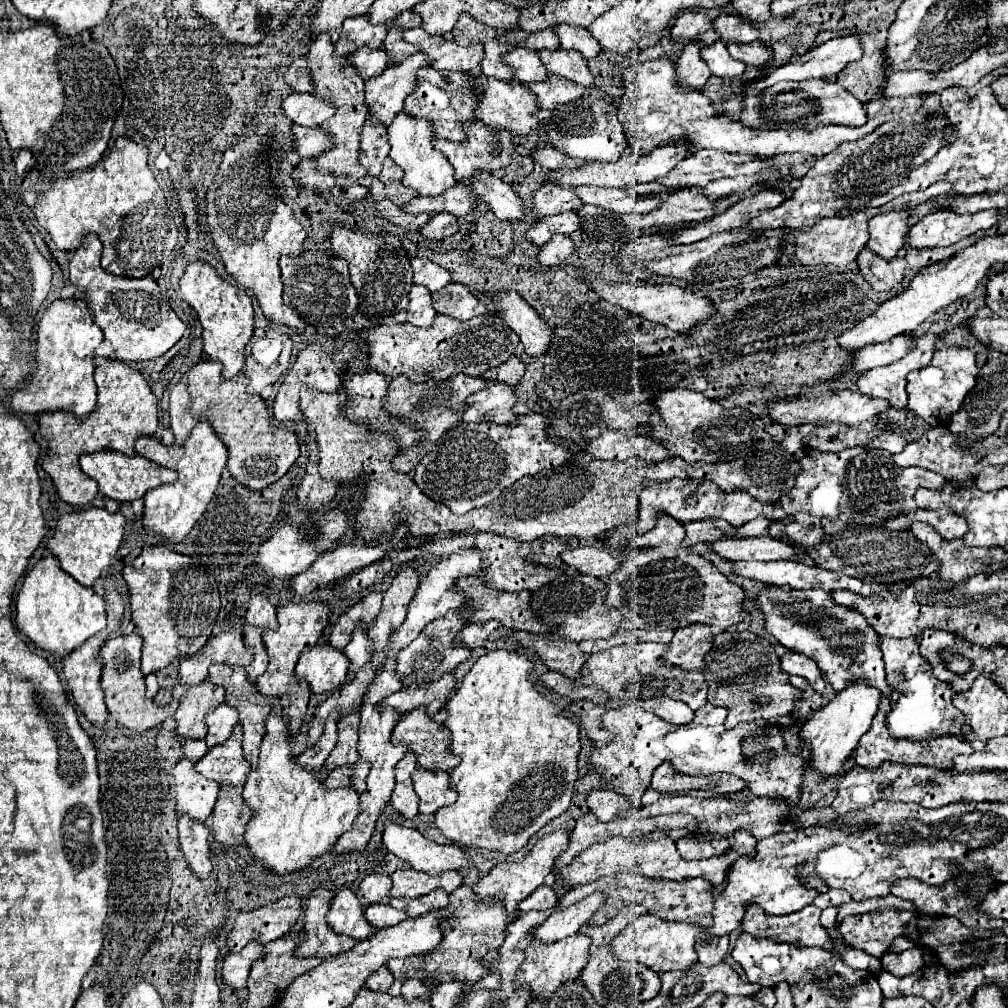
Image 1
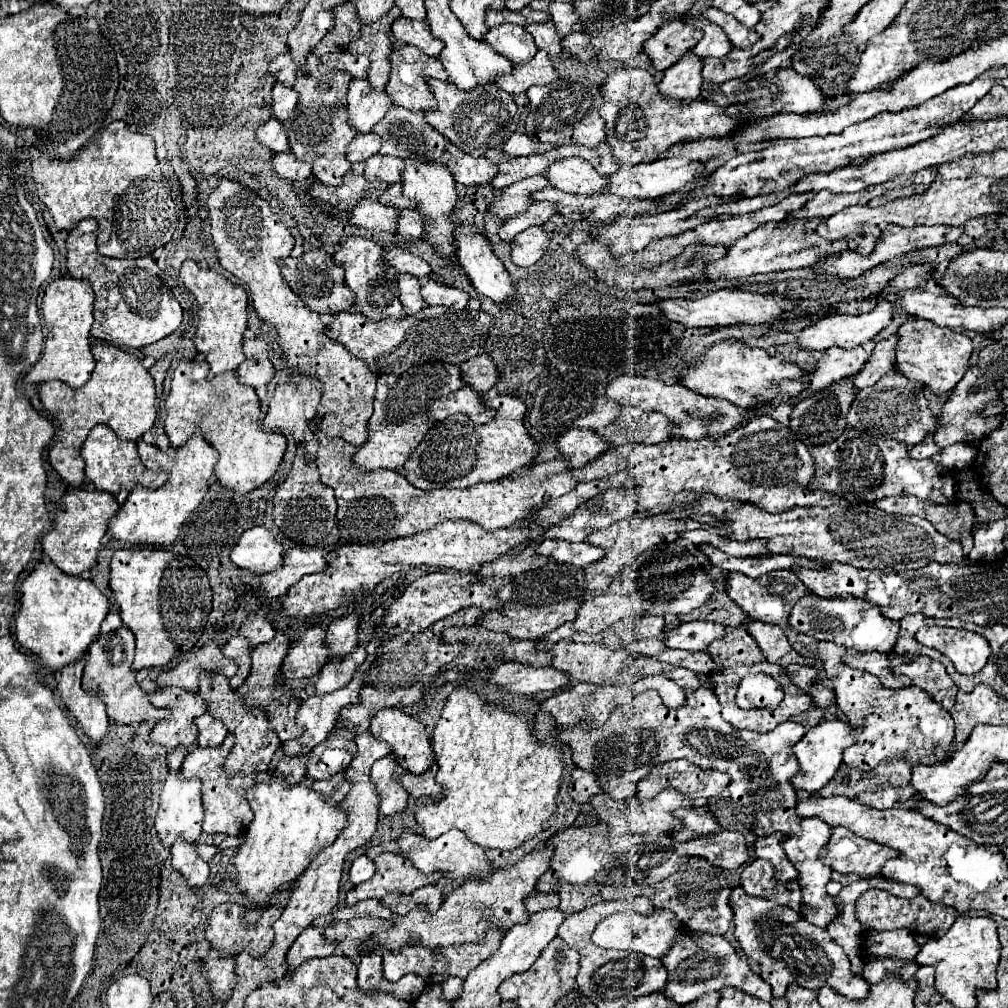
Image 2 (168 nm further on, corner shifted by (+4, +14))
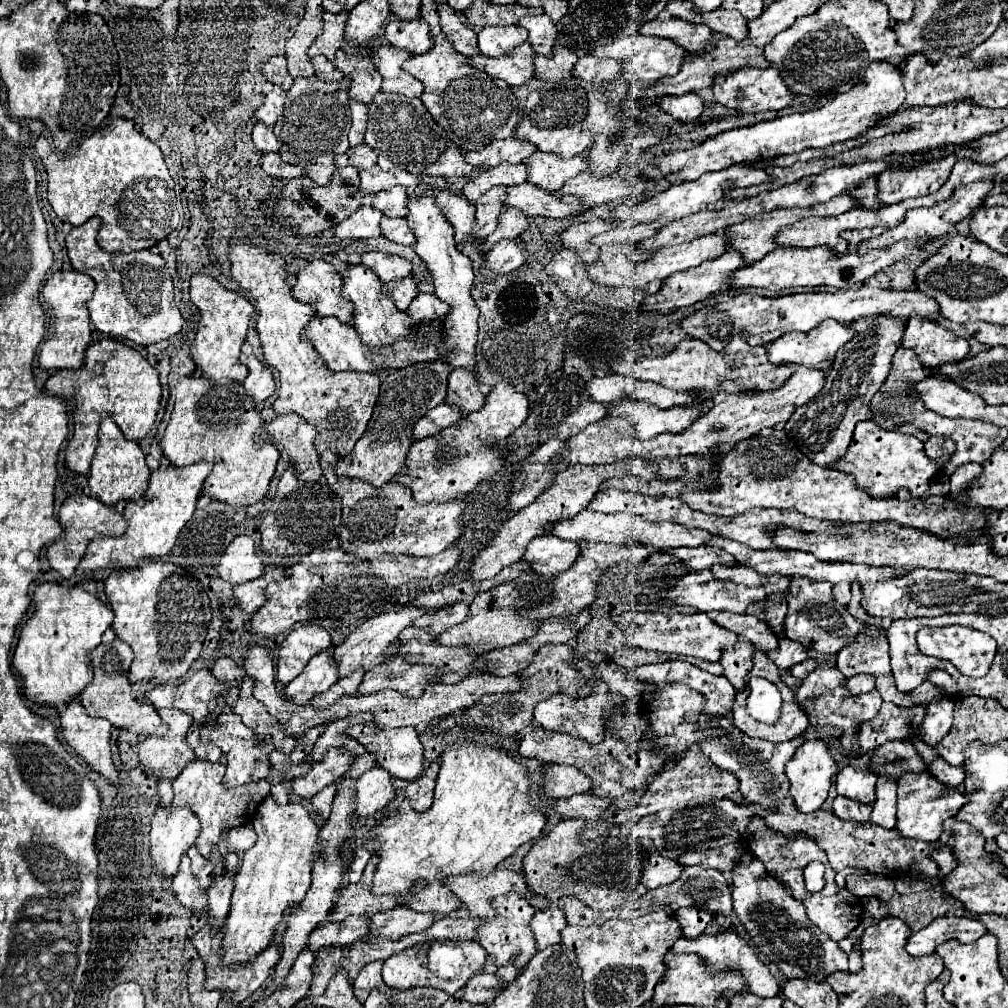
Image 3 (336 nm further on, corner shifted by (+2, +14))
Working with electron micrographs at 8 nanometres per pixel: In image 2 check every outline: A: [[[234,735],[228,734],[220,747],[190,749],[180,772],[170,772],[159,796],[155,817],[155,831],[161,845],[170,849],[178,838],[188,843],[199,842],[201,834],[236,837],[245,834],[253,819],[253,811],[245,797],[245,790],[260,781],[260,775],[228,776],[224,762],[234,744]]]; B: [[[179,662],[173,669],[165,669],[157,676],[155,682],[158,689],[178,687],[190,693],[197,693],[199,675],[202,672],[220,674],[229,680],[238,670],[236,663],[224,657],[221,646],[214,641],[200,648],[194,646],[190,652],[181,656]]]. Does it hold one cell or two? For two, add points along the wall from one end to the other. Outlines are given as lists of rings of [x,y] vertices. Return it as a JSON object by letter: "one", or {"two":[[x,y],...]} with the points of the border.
{"A":{"two":[[180,772],[188,778],[196,777],[200,782],[203,813],[201,830],[203,833]]},"B":"one"}

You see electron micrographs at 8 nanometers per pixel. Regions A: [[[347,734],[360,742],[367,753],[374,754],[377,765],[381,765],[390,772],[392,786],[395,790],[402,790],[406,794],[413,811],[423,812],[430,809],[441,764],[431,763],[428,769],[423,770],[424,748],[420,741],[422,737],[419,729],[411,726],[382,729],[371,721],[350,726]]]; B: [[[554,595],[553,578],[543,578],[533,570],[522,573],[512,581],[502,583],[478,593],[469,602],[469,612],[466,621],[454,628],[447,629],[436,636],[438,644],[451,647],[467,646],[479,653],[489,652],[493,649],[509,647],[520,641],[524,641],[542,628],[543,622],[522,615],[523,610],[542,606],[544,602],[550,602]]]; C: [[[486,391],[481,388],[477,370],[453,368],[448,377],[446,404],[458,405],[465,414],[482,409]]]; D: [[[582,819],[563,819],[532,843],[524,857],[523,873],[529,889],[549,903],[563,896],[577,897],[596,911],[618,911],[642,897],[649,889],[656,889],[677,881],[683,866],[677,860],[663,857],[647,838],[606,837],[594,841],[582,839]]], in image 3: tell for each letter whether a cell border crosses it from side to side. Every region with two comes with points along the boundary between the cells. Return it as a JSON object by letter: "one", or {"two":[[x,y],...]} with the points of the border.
{"A":{"two":[[423,770],[415,779],[399,779],[397,777],[392,779]]},"B":"one","C":"one","D":"one"}

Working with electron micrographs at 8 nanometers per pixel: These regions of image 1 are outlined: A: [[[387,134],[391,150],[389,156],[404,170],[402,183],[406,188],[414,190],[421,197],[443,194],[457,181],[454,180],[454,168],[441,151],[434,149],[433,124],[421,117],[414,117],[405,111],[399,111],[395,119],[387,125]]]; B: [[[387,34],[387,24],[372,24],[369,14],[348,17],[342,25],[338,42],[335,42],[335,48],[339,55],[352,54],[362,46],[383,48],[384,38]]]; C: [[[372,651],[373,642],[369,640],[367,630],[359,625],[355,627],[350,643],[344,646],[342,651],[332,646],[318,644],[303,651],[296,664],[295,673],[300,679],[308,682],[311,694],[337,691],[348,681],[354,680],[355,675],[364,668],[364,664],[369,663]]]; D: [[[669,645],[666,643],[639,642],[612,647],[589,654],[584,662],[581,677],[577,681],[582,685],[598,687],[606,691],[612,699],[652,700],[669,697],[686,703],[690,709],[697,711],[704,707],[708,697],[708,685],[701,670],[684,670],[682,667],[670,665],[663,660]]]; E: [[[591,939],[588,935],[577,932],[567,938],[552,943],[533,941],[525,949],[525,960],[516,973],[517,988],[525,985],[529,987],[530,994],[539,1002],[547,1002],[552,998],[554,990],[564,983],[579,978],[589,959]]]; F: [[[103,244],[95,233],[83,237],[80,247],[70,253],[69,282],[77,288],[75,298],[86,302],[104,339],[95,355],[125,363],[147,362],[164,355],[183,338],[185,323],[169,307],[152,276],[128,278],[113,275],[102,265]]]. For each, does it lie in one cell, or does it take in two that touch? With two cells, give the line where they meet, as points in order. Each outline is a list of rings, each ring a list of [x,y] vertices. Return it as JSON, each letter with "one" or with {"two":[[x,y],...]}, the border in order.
{"A":"one","B":"one","C":{"two":[[342,651],[349,662],[348,680]]},"D":"one","E":"one","F":"one"}

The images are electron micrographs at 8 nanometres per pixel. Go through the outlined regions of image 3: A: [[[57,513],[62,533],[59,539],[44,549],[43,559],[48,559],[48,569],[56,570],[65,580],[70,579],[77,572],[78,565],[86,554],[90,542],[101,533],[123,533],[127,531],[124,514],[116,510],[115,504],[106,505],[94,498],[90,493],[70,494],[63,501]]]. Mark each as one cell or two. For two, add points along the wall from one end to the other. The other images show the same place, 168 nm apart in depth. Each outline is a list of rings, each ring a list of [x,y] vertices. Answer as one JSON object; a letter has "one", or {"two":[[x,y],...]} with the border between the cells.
{"A":"one"}

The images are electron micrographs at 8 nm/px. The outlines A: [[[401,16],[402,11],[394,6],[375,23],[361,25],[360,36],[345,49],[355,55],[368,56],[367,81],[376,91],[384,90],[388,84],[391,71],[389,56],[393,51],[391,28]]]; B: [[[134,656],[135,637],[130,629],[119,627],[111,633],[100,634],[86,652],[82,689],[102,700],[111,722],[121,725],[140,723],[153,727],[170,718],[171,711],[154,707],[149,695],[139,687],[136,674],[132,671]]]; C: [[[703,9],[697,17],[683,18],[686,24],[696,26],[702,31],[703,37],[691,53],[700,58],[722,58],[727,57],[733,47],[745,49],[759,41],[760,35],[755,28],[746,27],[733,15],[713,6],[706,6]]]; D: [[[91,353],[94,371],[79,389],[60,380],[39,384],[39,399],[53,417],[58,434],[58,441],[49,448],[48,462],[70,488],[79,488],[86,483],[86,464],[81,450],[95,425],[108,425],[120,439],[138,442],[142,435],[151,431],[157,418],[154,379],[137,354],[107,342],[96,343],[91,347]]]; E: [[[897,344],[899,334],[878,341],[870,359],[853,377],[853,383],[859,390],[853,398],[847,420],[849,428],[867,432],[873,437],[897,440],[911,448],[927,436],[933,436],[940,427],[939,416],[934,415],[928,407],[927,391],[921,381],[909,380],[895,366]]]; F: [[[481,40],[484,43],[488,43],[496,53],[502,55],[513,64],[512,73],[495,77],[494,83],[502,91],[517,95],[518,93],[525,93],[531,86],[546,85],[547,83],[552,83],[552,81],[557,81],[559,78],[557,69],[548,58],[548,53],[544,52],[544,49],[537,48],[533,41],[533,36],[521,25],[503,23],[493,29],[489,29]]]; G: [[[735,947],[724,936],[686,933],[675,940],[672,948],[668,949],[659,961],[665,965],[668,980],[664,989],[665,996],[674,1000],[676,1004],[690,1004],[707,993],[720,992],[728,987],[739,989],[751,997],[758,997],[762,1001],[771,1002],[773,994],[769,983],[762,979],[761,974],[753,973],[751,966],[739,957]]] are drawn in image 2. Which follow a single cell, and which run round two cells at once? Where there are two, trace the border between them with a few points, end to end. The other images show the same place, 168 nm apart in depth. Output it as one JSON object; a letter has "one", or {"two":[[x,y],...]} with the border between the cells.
{"A":"one","B":"one","C":{"two":[[700,15],[716,24],[734,46]]},"D":"one","E":{"two":[[896,367],[886,372],[873,385],[859,390]]},"F":{"two":[[537,48],[529,60],[513,65]]},"G":"one"}

